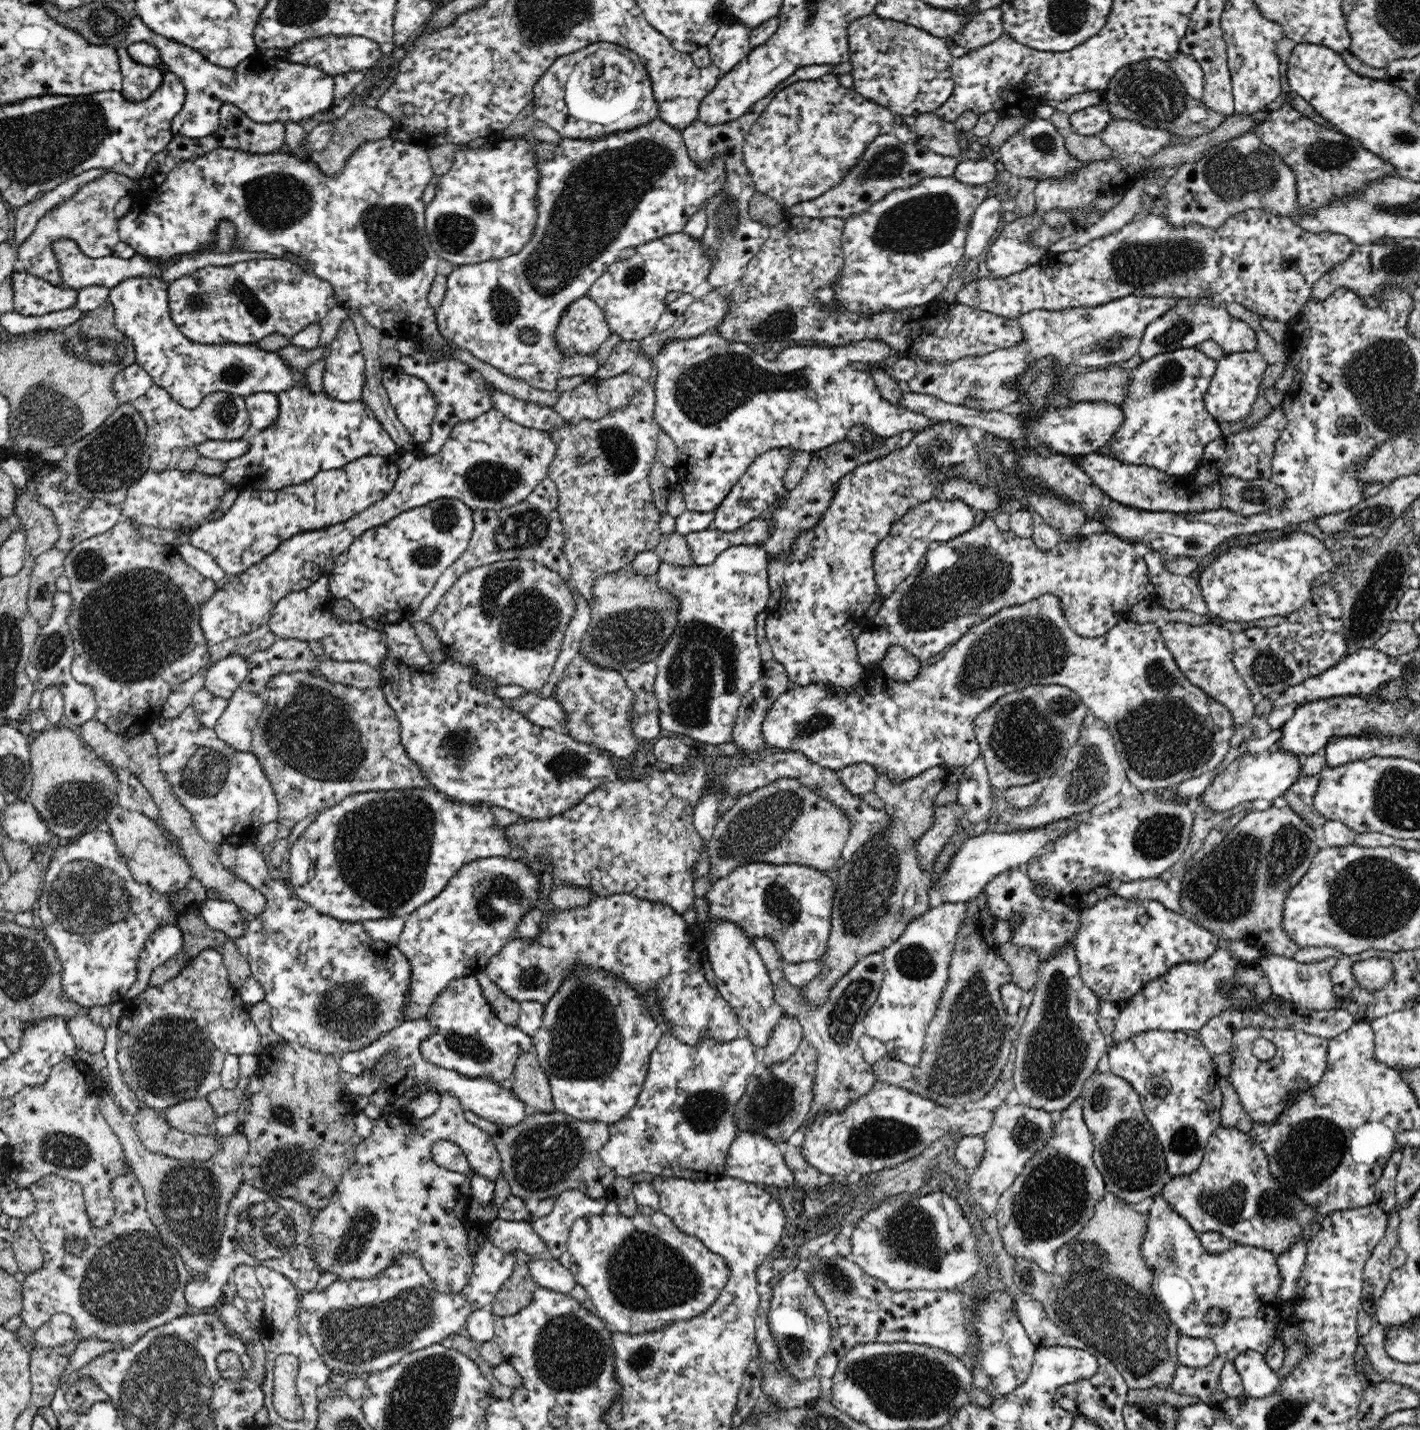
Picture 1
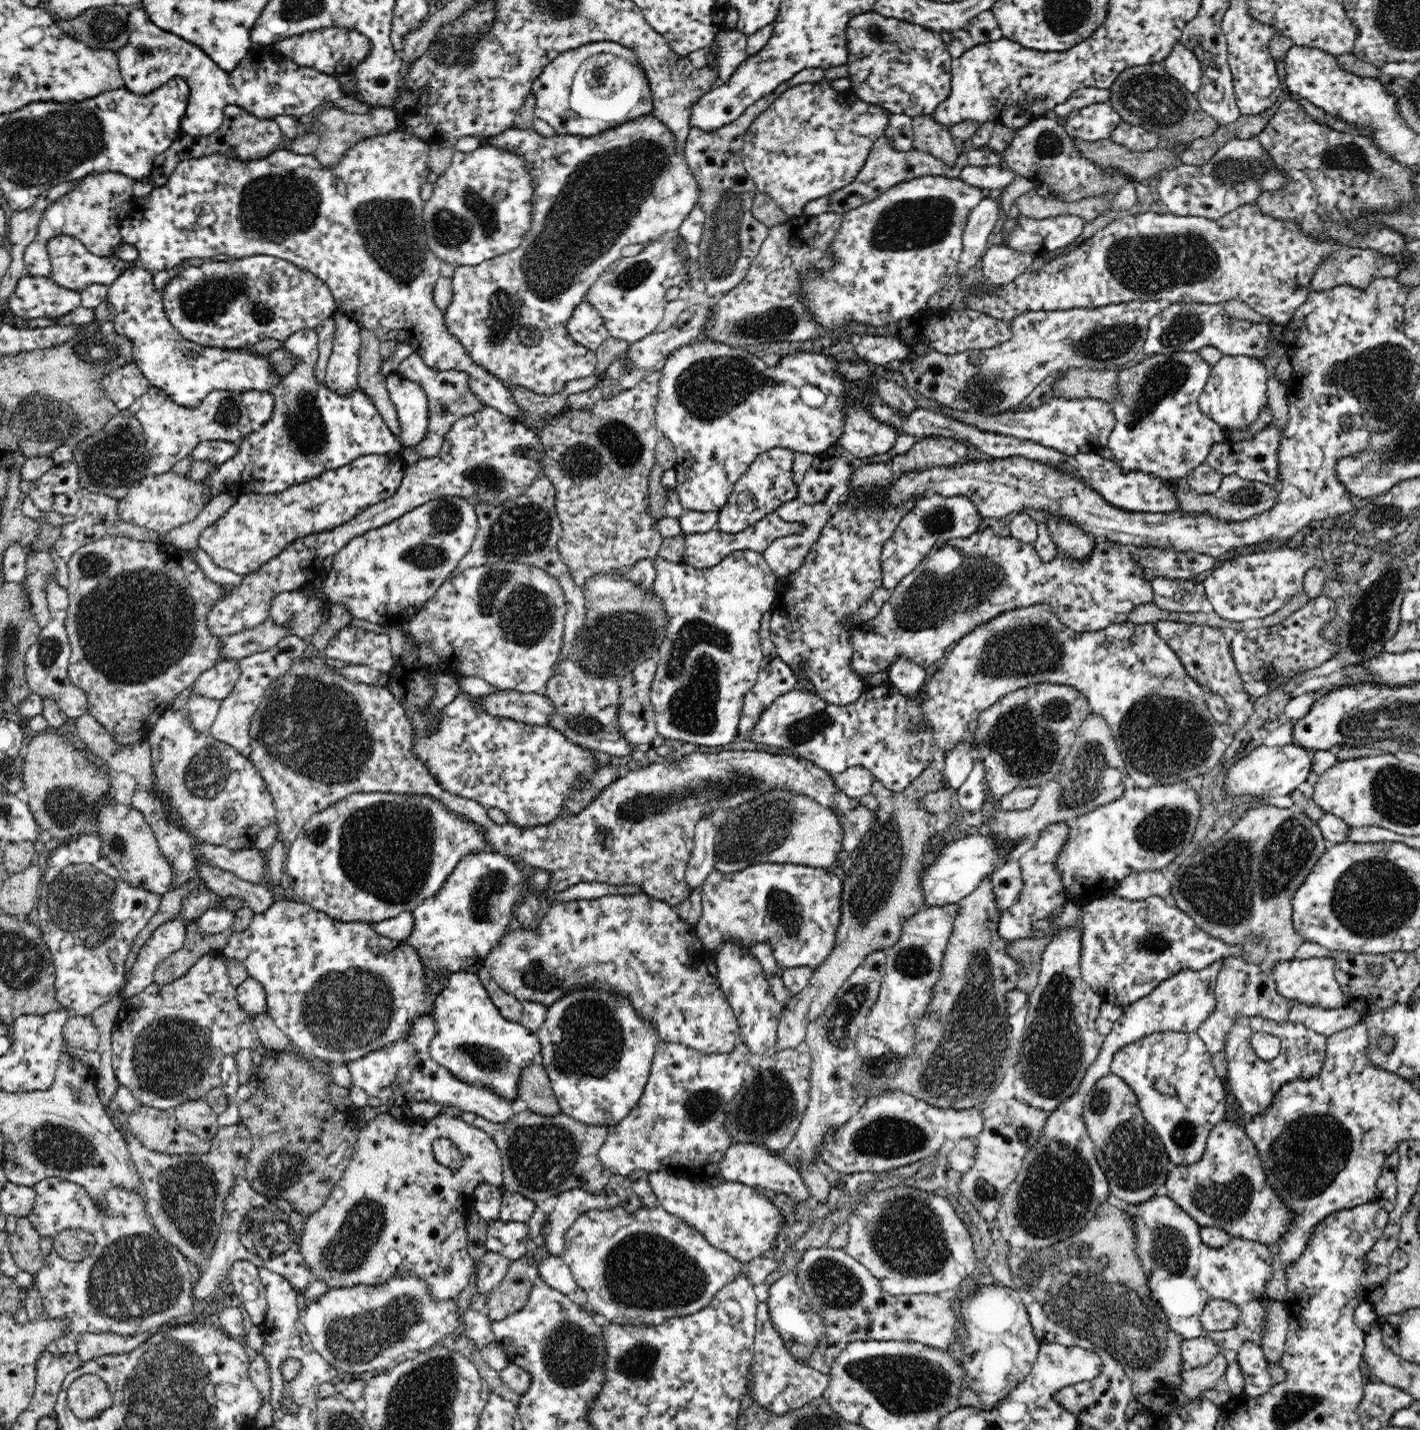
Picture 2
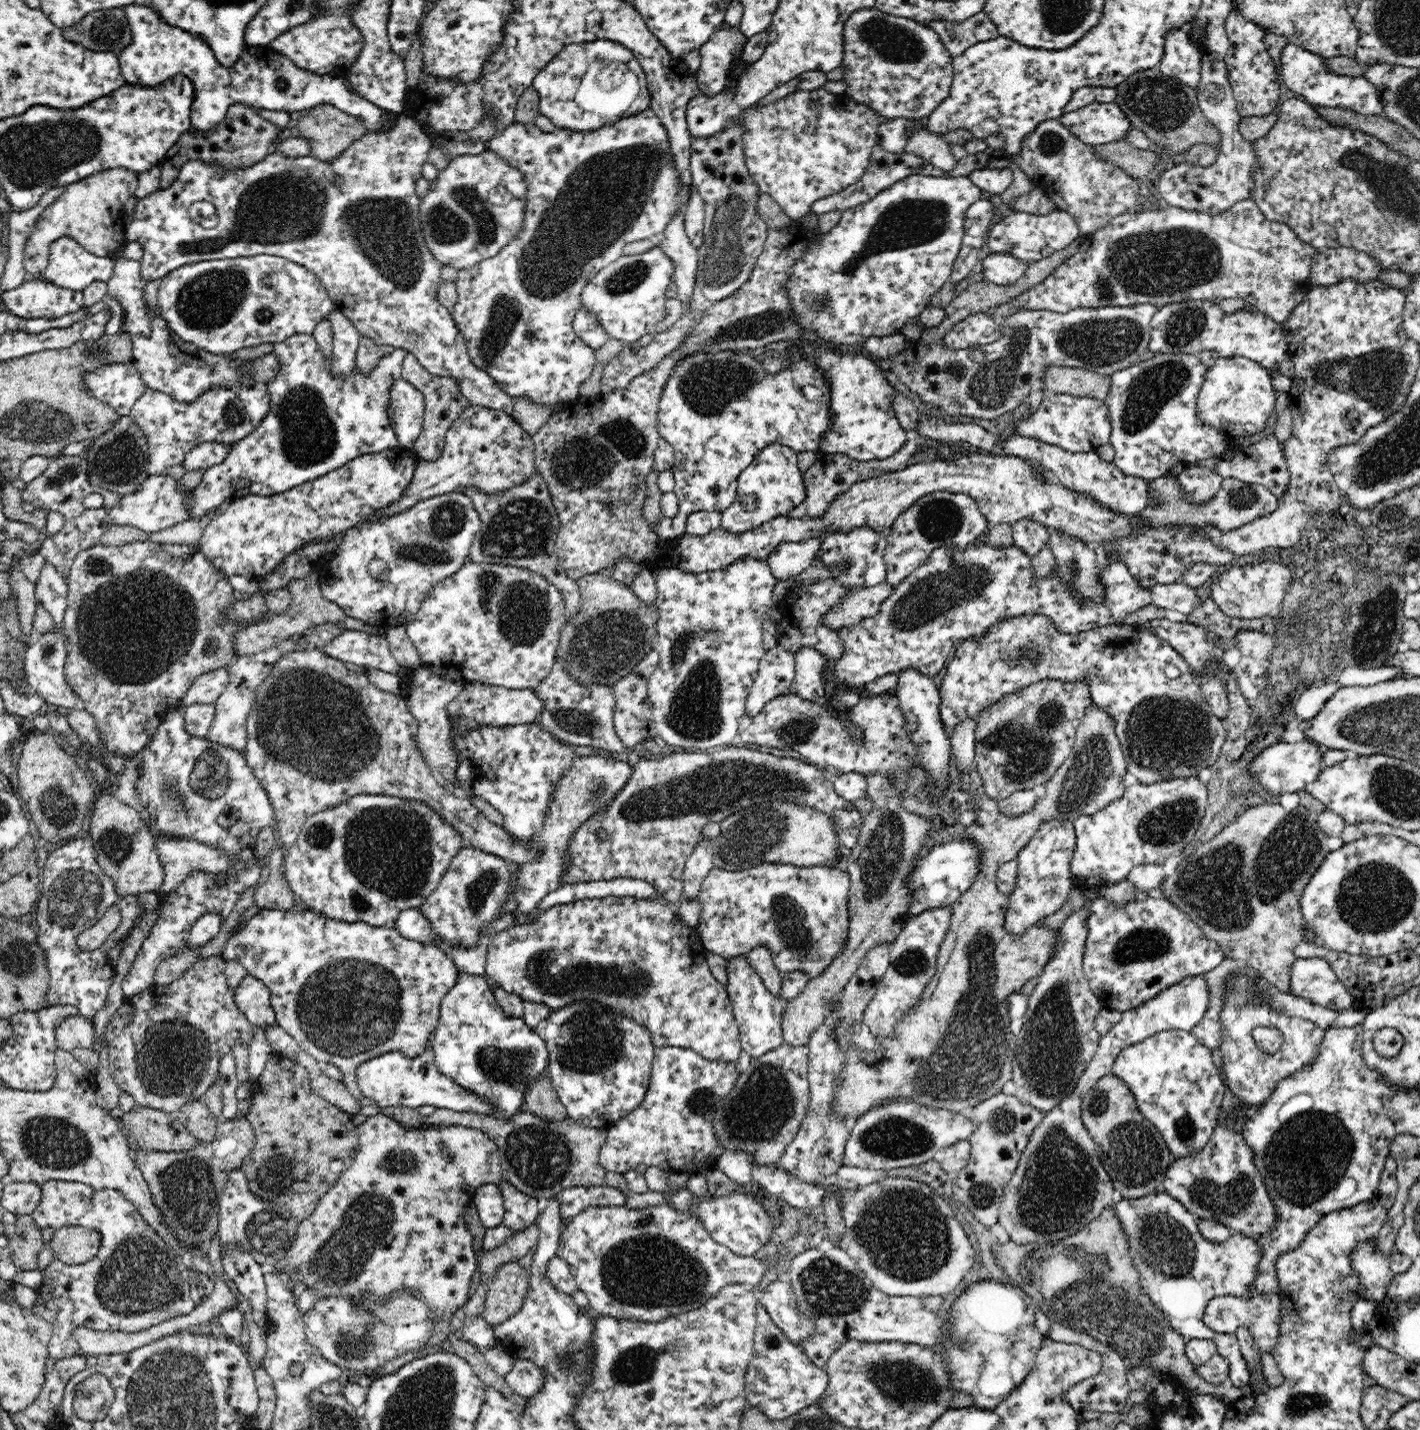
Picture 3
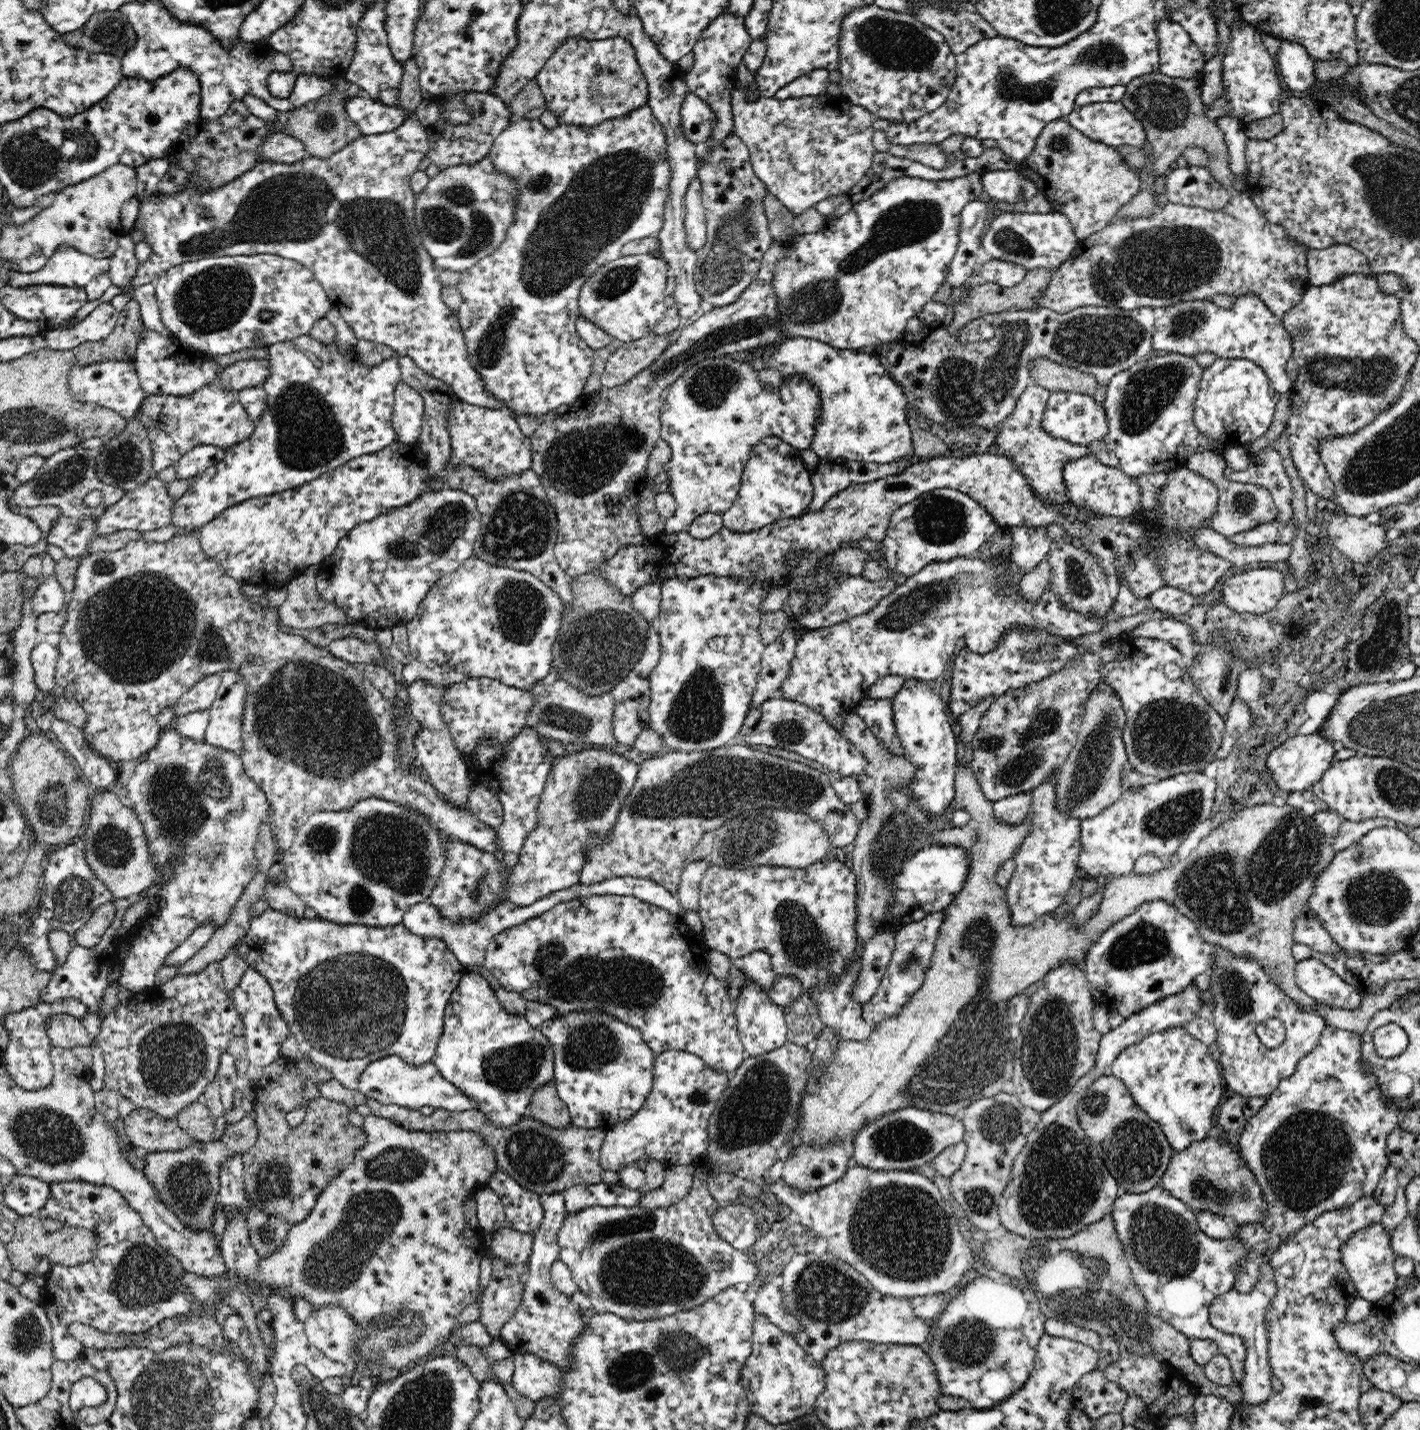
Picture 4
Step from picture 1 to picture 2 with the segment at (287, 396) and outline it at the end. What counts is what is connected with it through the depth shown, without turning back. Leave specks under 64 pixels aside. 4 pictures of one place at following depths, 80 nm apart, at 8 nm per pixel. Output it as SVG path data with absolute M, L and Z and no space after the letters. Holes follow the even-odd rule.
M308 328L292 334L283 342L283 348L291 352L299 361L293 366L281 383L271 392L274 395L275 408L265 425L255 428L238 442L238 452L207 478L211 496L224 492L236 497L244 493L274 494L286 490L289 486L308 482L326 470L336 470L349 462L367 454L398 453L402 449L400 440L392 435L388 425L368 396L360 388L352 396L341 396L329 390L324 383L316 383L314 379L314 362L318 360L318 333Z

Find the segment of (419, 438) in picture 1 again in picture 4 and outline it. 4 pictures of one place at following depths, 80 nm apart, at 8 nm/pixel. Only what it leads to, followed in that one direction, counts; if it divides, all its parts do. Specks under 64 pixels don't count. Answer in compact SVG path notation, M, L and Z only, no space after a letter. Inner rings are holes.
M402 380L396 384L393 394L395 402L391 421L397 440L404 444L415 444L425 415L424 400L415 388Z

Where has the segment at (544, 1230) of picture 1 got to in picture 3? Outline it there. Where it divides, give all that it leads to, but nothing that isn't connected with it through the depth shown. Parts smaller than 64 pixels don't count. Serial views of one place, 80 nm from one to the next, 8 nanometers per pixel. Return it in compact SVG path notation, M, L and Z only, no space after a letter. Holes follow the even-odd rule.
M606 1184L591 1187L575 1186L564 1190L557 1198L559 1199L558 1211L560 1211L563 1227L588 1207L624 1205L624 1195L618 1189Z

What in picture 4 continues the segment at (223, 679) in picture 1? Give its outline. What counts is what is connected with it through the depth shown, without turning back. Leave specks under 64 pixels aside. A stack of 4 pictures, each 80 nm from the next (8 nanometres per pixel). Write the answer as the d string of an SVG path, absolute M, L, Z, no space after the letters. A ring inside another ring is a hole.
M222 673L210 674L210 676L202 678L196 682L188 692L184 693L178 702L172 706L175 712L175 718L179 716L186 716L188 712L194 710L204 710L210 708L214 699L216 698L220 683L222 680Z

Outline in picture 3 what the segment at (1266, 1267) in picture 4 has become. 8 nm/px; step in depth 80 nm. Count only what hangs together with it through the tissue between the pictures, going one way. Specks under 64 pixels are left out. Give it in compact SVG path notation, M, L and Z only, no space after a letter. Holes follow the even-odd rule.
M1260 1293L1256 1298L1244 1299L1236 1296L1220 1296L1210 1299L1204 1312L1204 1325L1217 1333L1233 1333L1244 1328L1253 1336L1260 1353L1272 1353L1281 1335L1280 1299L1276 1294Z

